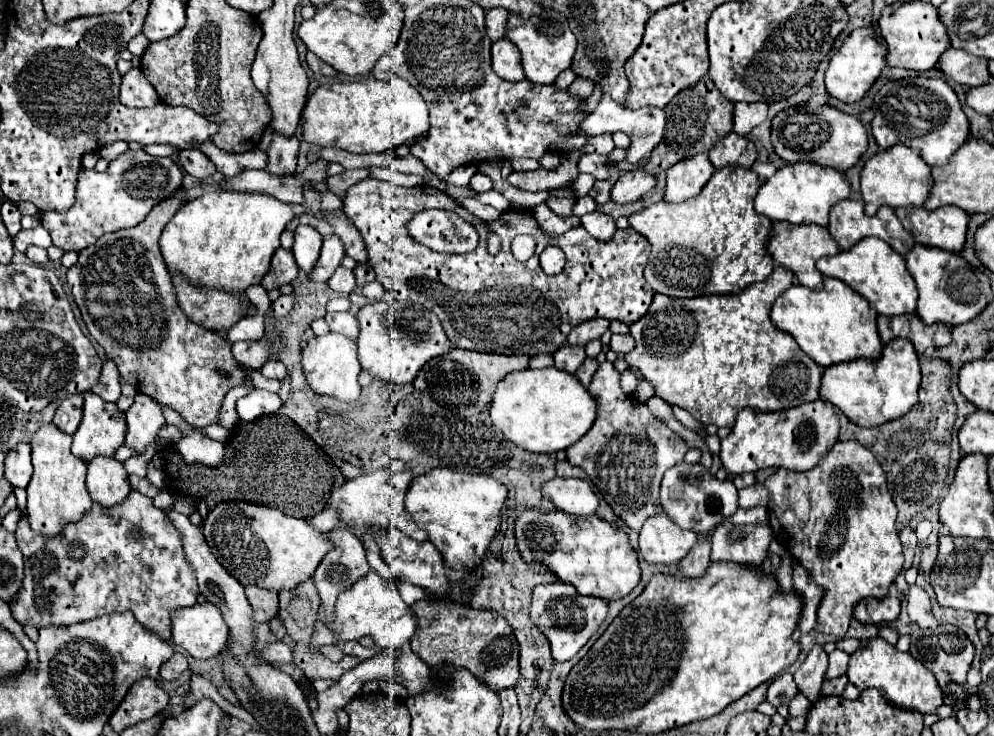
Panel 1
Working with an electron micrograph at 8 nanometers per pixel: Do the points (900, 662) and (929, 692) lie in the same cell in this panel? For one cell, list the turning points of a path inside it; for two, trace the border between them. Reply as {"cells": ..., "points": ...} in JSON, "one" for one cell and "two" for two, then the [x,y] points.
{"cells":"one","points":[[917,667]]}

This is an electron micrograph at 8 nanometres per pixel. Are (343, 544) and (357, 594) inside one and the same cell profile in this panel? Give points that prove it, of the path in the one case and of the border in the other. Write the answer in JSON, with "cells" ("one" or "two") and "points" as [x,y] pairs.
{"cells":"two","points":[[329,626],[335,621],[337,598],[344,591],[350,589],[352,585],[355,585],[356,581],[365,577],[371,569]]}

